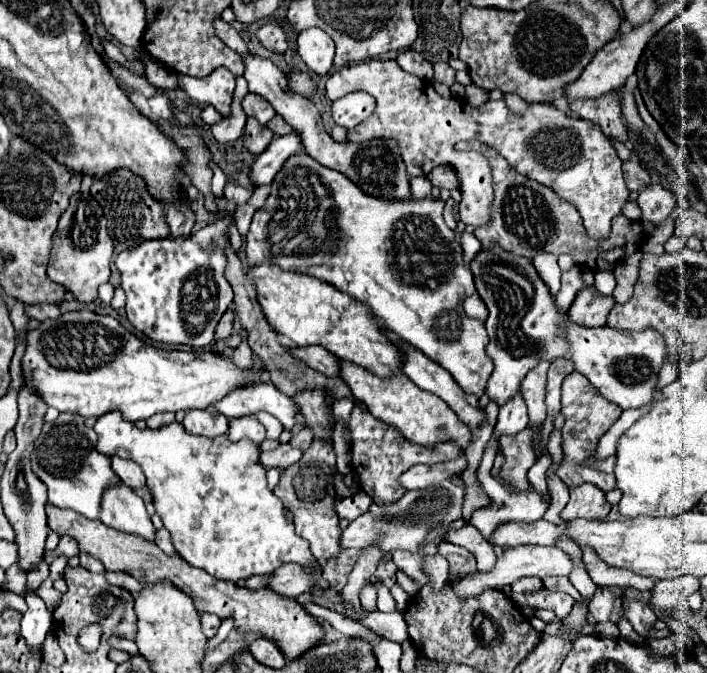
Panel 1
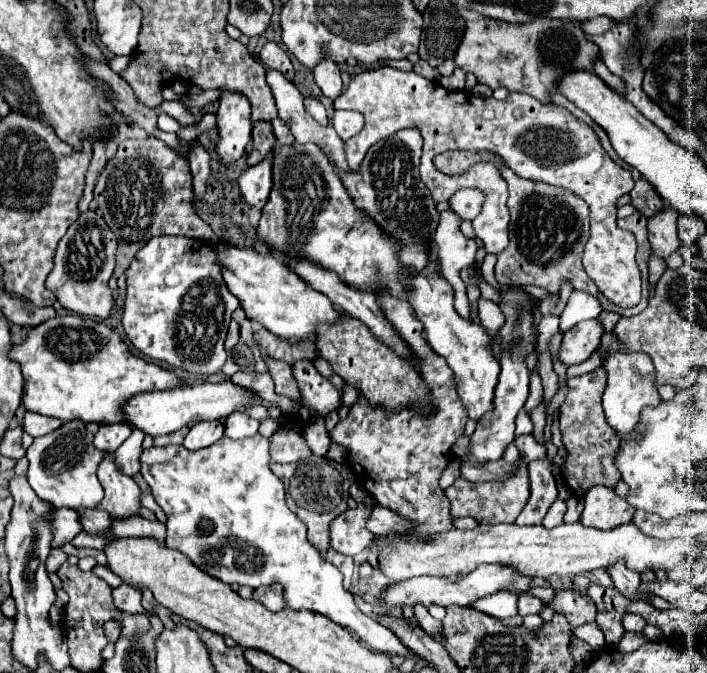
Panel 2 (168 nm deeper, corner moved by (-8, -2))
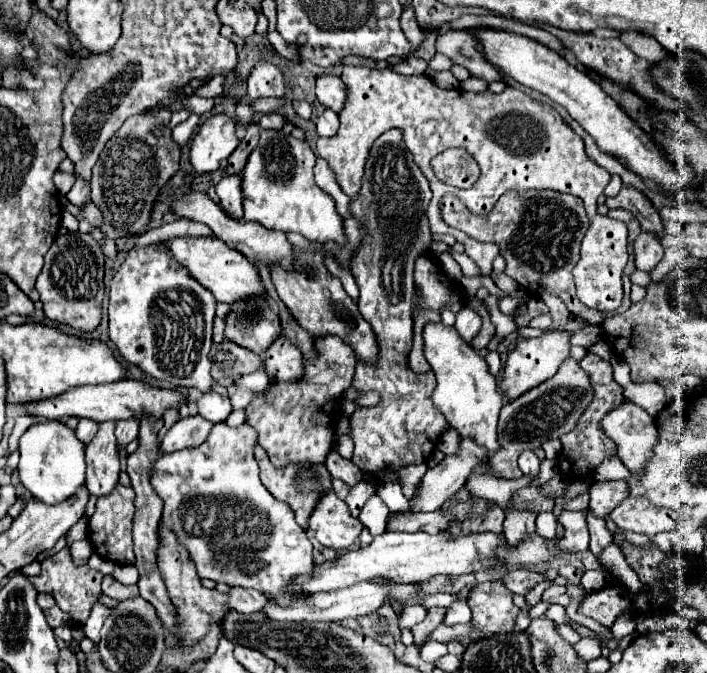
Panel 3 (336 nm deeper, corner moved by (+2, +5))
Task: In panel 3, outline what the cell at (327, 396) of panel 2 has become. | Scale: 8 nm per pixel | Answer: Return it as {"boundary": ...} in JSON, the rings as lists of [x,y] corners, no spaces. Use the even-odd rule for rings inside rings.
{"boundary":[[[282,334],[264,354],[264,364],[270,380],[300,380],[302,378],[302,352]]]}

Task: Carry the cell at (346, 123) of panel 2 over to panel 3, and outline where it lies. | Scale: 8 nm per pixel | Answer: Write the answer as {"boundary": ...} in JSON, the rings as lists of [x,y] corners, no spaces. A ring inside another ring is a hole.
{"boundary":[[[324,110],[324,114],[316,120],[316,134],[318,136],[334,136],[338,130],[338,116],[330,110]]]}

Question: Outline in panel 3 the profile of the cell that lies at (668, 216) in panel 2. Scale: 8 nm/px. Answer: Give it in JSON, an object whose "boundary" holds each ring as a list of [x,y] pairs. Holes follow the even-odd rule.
{"boundary":[[[642,232],[634,242],[634,258],[636,268],[644,272],[652,272],[656,264],[662,260],[664,248],[656,236],[650,236],[650,232]]]}

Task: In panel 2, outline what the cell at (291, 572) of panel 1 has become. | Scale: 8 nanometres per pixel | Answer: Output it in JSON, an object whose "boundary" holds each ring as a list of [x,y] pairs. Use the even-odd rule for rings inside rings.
{"boundary":[[[268,585],[268,587],[258,587],[254,589],[254,595],[252,599],[260,601],[266,609],[270,611],[280,611],[286,607],[286,601],[284,601],[284,589],[280,589],[278,585]]]}

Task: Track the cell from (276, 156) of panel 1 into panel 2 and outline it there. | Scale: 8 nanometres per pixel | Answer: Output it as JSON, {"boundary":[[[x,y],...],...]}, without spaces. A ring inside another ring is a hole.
{"boundary":[[[266,157],[258,165],[248,167],[240,175],[238,183],[240,183],[242,199],[252,207],[262,209],[272,191],[272,157]]]}

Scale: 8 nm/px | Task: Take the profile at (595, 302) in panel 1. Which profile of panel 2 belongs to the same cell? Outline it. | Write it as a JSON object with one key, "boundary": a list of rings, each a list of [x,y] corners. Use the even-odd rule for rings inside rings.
{"boundary":[[[588,319],[574,325],[570,331],[564,333],[564,341],[560,347],[560,359],[566,365],[576,365],[586,361],[600,345],[600,337],[604,327],[600,319]]]}

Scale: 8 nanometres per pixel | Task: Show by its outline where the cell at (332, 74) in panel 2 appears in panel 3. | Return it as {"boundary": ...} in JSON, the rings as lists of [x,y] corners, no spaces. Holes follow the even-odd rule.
{"boundary":[[[320,76],[316,80],[316,98],[324,108],[330,108],[336,114],[340,114],[346,96],[348,96],[346,84],[338,76]]]}

